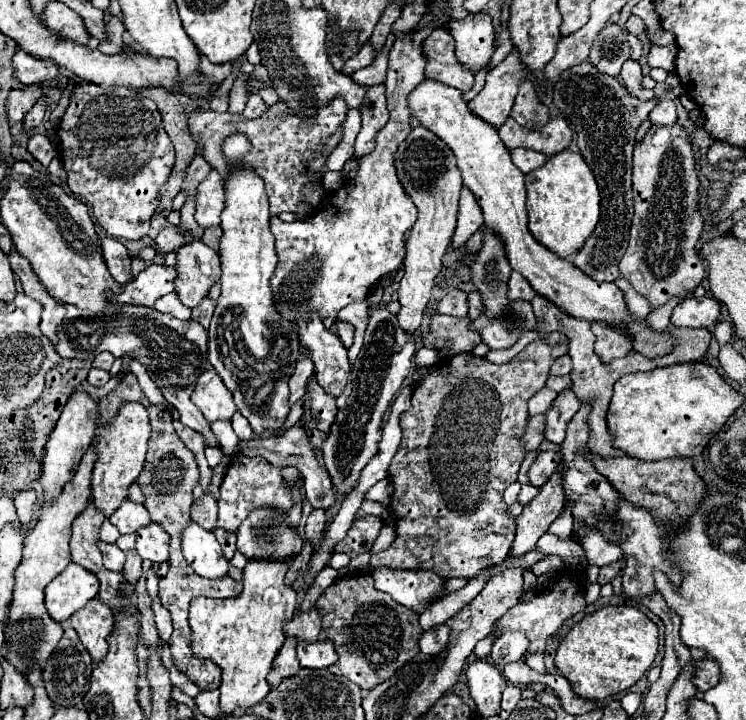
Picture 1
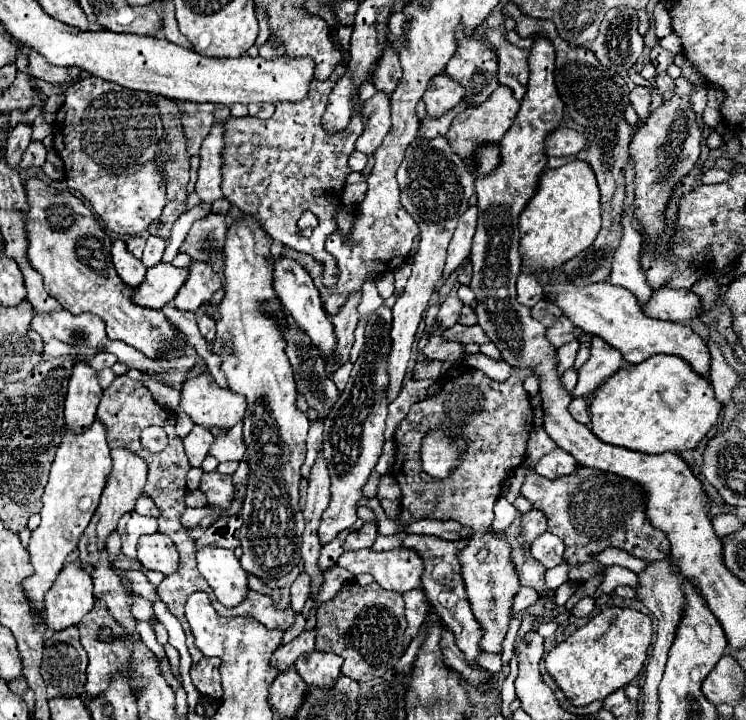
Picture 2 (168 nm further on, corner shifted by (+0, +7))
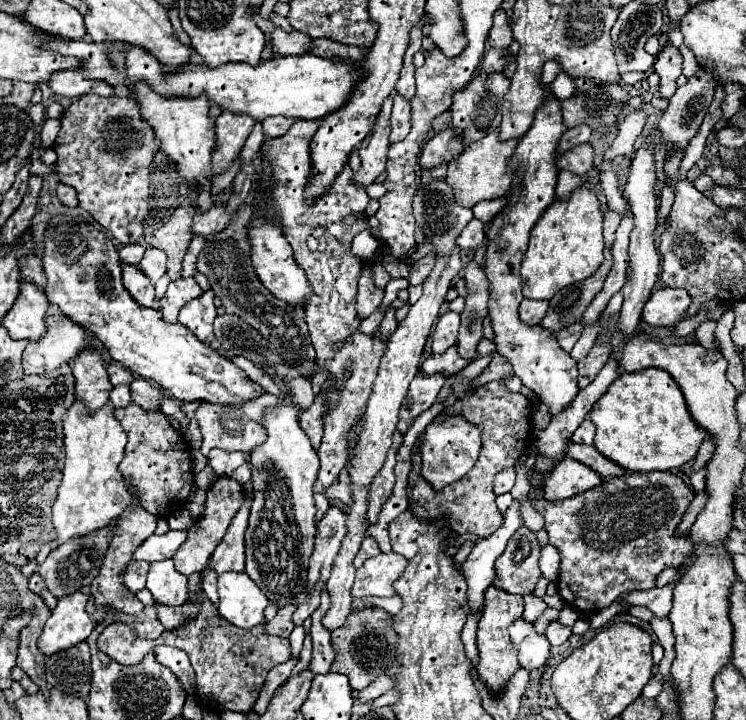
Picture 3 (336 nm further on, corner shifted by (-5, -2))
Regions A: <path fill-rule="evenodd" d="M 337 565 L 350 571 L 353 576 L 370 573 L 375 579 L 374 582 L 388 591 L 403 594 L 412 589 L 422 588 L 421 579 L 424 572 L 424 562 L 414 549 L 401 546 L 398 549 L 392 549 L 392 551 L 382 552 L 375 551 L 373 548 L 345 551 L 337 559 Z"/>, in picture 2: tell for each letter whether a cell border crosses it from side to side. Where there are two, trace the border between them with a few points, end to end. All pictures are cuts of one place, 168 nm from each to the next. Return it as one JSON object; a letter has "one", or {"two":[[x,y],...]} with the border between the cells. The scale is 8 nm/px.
{"A":"one"}

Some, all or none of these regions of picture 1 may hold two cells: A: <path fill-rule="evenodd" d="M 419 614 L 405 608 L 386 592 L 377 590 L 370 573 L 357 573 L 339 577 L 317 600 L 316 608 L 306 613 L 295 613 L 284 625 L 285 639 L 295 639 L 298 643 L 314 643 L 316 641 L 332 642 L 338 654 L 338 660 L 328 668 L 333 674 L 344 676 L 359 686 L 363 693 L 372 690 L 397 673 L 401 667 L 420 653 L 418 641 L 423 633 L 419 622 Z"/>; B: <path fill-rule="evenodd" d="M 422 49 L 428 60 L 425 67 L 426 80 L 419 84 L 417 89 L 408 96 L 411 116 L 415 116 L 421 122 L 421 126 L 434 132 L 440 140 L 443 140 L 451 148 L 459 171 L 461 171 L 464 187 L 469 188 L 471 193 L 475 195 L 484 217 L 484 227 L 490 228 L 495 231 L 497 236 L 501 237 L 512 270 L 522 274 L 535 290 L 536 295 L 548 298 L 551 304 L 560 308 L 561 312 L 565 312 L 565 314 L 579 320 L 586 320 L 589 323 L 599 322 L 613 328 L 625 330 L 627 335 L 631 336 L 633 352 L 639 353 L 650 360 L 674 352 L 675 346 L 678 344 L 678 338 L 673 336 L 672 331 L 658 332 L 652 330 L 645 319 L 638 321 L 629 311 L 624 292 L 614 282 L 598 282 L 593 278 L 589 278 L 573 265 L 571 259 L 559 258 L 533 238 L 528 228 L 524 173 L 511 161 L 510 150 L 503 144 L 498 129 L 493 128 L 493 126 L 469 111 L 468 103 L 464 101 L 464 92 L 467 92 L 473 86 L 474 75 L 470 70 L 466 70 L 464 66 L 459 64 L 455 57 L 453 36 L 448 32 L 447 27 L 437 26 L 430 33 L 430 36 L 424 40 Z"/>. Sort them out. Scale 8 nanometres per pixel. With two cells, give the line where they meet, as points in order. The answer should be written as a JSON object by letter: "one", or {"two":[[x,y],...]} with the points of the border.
{"A":{"two":[[315,608],[320,618],[318,640]]},"B":{"two":[[426,79],[435,79],[455,87],[463,93]]}}

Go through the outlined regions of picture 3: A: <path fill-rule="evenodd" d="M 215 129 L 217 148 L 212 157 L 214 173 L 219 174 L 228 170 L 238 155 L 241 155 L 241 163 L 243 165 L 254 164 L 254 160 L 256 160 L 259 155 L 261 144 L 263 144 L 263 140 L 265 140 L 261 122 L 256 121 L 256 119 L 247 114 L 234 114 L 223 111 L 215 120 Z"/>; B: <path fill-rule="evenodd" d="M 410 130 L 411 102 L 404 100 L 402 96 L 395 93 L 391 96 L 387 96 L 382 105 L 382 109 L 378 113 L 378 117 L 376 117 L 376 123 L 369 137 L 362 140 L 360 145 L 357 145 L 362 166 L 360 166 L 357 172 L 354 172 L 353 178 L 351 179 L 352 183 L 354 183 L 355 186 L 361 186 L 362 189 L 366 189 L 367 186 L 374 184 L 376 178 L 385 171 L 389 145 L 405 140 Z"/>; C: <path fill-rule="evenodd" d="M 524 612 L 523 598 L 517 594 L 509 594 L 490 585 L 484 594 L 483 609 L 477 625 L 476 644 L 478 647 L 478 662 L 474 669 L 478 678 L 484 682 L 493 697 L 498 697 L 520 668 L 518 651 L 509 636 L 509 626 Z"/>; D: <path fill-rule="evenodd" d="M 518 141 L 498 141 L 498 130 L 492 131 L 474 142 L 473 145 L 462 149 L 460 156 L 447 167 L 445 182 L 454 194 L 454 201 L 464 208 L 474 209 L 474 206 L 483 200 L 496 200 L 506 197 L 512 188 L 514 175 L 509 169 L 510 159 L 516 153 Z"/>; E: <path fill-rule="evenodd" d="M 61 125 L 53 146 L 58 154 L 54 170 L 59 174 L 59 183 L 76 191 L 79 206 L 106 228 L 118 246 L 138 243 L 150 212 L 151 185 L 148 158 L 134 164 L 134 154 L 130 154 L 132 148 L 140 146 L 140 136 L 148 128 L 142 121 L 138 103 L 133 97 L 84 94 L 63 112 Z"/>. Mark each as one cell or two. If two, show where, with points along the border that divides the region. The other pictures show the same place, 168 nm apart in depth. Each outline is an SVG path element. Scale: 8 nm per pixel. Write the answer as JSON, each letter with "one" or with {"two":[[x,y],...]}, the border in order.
{"A":{"two":[[256,121],[243,143],[240,154]]},"B":{"two":[[393,95],[388,137],[389,144]]},"C":"one","D":"one","E":"one"}

